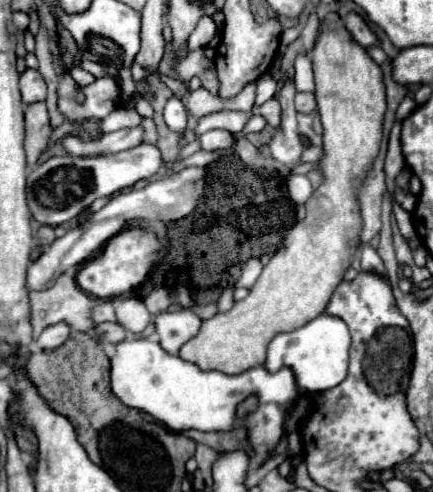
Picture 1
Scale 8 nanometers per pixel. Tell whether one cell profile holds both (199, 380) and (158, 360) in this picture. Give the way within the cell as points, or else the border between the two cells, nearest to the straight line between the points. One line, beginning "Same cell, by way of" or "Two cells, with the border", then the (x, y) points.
Same cell, by way of (175, 385)

